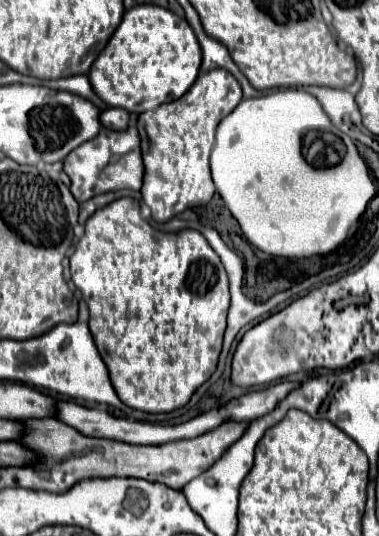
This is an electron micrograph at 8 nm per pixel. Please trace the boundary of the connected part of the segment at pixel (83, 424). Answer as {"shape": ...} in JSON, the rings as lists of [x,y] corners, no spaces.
{"shape":[[[57,401],[55,405],[55,417],[71,427],[75,427],[79,433],[83,435],[91,435],[91,437],[105,437],[105,439],[115,439],[115,441],[123,441],[123,443],[135,443],[135,445],[163,445],[169,441],[179,441],[179,439],[191,439],[197,437],[201,433],[207,433],[211,429],[215,429],[217,425],[223,423],[223,415],[219,415],[219,409],[207,411],[187,423],[181,425],[155,425],[155,423],[143,423],[143,421],[129,421],[125,417],[111,417],[109,413],[101,411],[101,409],[89,409],[83,405],[75,405],[71,401]]]}

